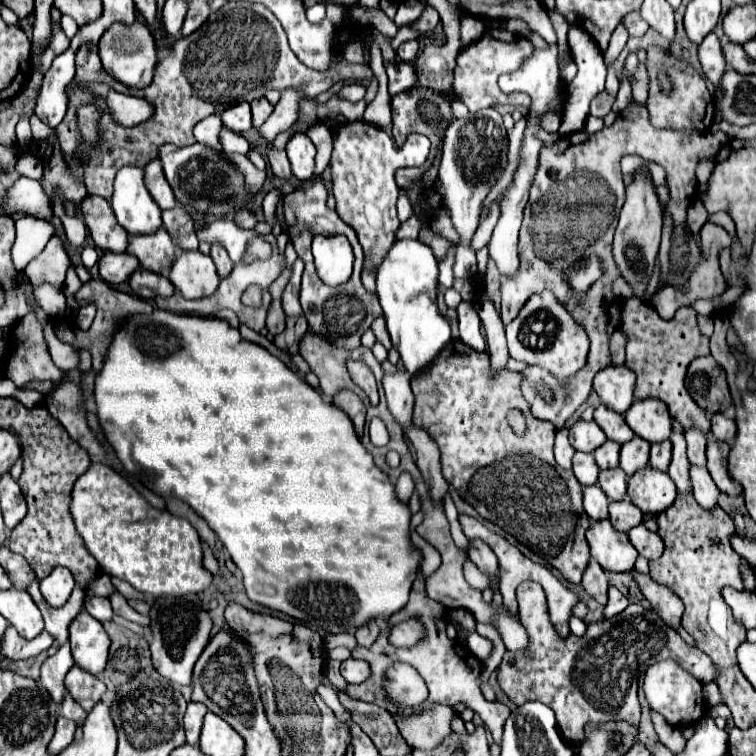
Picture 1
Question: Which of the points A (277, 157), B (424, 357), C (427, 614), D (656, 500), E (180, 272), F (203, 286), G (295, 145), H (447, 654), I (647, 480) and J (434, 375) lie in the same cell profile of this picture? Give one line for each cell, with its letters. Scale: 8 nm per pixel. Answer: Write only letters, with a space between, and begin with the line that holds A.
A
B
C H
D I
E F
G
J

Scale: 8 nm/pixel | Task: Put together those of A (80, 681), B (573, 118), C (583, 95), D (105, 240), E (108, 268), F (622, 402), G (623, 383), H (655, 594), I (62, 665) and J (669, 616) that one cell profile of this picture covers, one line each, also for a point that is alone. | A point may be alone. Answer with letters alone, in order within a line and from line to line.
A
B C
D
E
F G
H J
I

